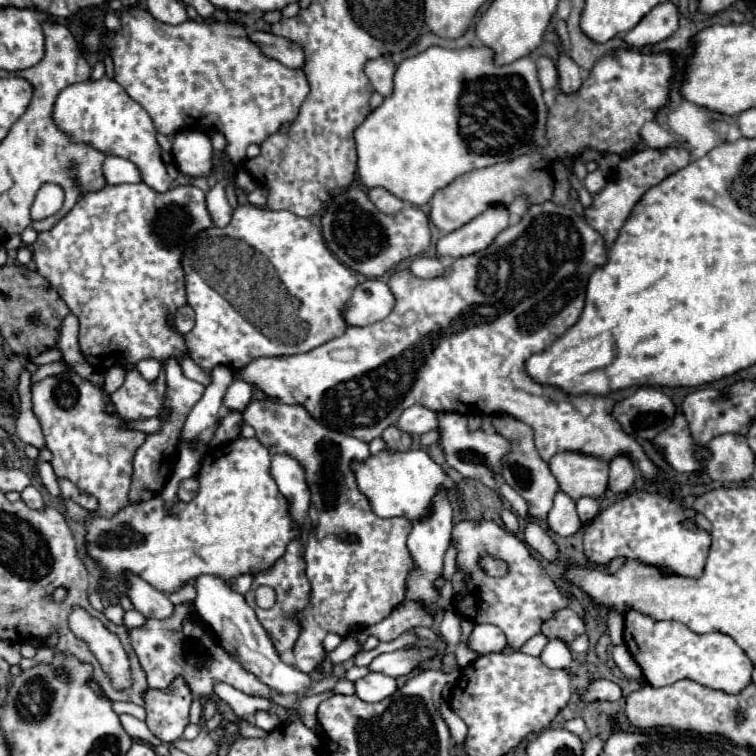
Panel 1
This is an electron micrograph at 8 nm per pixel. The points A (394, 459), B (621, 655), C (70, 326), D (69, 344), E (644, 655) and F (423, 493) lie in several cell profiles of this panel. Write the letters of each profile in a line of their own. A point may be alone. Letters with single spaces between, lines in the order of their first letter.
A F
B
C D
E

